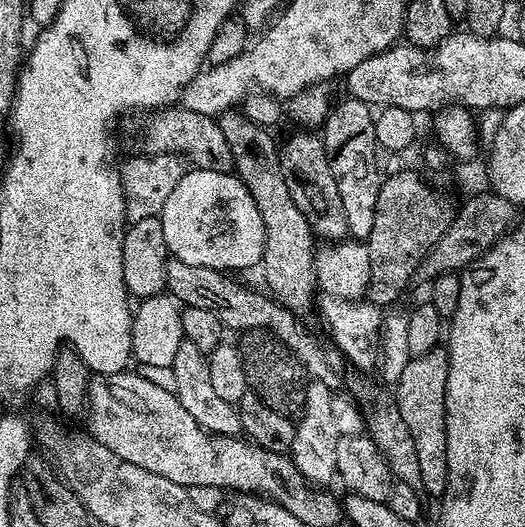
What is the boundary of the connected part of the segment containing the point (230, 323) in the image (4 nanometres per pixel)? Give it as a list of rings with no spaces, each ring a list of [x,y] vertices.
[[[169,259],[166,278],[168,279],[167,291],[181,305],[202,306],[202,310],[210,310],[216,313],[225,329],[236,331],[236,334],[253,332],[256,328],[263,328],[277,336],[286,347],[298,358],[298,362],[304,366],[305,373],[311,379],[321,380],[327,388],[336,390],[340,384],[341,357],[335,351],[326,349],[320,345],[318,337],[308,332],[304,326],[304,320],[291,310],[286,309],[263,291],[255,292],[236,280],[231,280],[231,275],[225,274],[218,268],[206,266],[190,266],[181,260]]]

